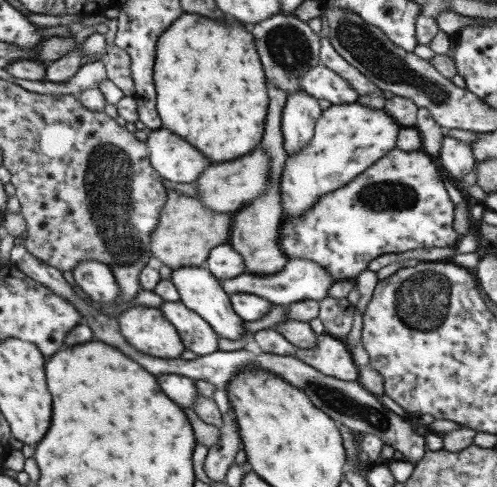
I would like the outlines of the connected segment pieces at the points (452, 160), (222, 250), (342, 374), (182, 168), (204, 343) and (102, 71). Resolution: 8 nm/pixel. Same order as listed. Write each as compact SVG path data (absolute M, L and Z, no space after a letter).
M450 136L443 138L442 149L438 155L440 164L450 173L451 179L462 178L475 171L477 166L470 145Z
M228 242L210 251L204 267L221 281L236 278L246 272L241 254L236 253L236 250L233 250Z
M326 332L317 336L316 346L299 348L294 357L339 380L357 381L359 378L358 366L354 363L352 352L345 340Z
M160 128L148 132L145 144L153 170L173 184L194 182L204 173L206 166L211 166L200 150L192 148L184 138L170 130Z
M162 301L159 309L177 330L185 350L192 350L199 356L218 350L219 336L214 329L182 301Z
M101 60L82 65L79 71L65 83L53 83L50 81L32 81L16 79L18 86L26 90L40 94L66 94L78 96L85 90L99 88L99 84L107 78L105 64Z

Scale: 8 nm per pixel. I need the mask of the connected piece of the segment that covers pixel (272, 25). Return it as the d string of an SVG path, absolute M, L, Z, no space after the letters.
M275 14L250 27L254 42L262 60L267 82L279 86L287 94L303 91L300 84L301 74L320 65L320 37L314 33L306 21L296 15Z

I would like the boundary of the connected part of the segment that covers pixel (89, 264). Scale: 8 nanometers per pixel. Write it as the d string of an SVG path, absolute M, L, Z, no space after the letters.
M95 259L83 260L72 270L74 280L94 302L117 302L121 296L112 269Z

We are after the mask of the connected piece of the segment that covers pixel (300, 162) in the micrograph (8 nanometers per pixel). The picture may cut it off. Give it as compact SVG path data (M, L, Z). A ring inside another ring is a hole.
M358 103L331 105L324 110L315 123L314 137L308 146L287 155L290 158L280 176L284 218L307 213L323 194L348 185L385 154L397 149L401 128L383 109L374 110Z

